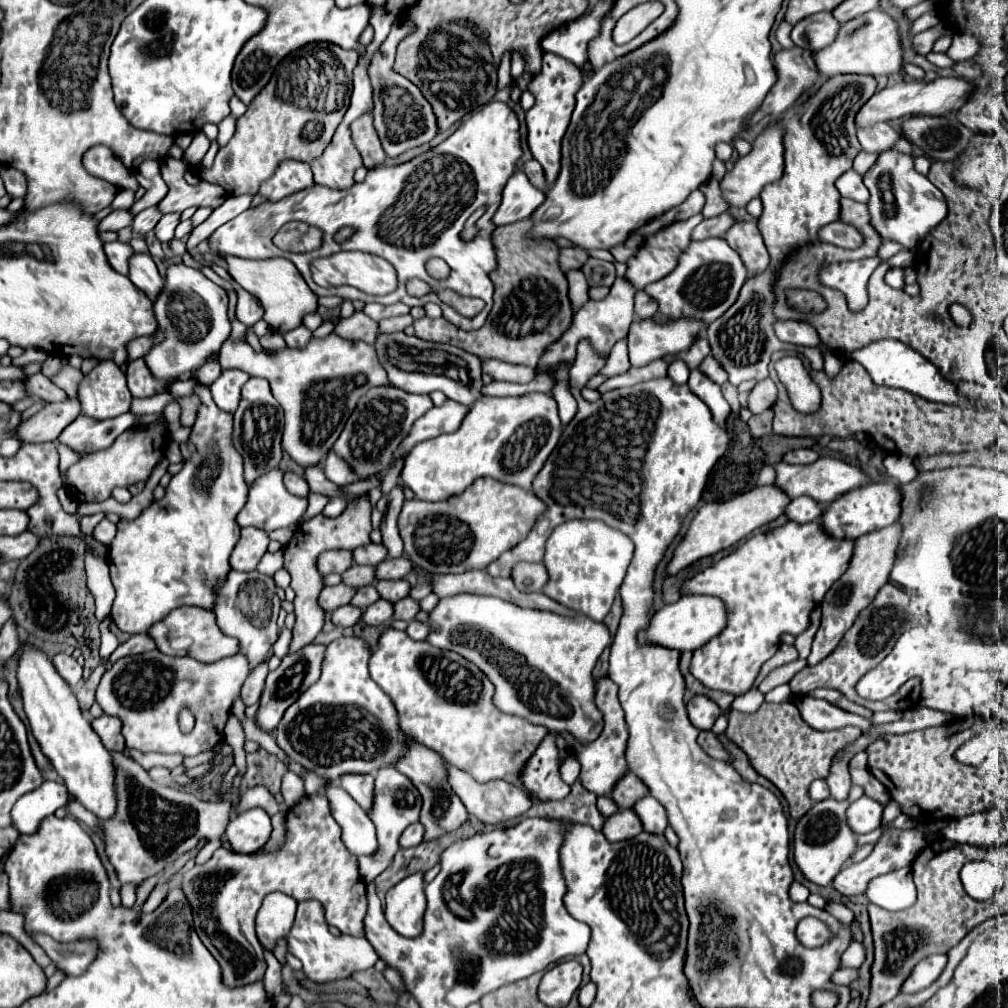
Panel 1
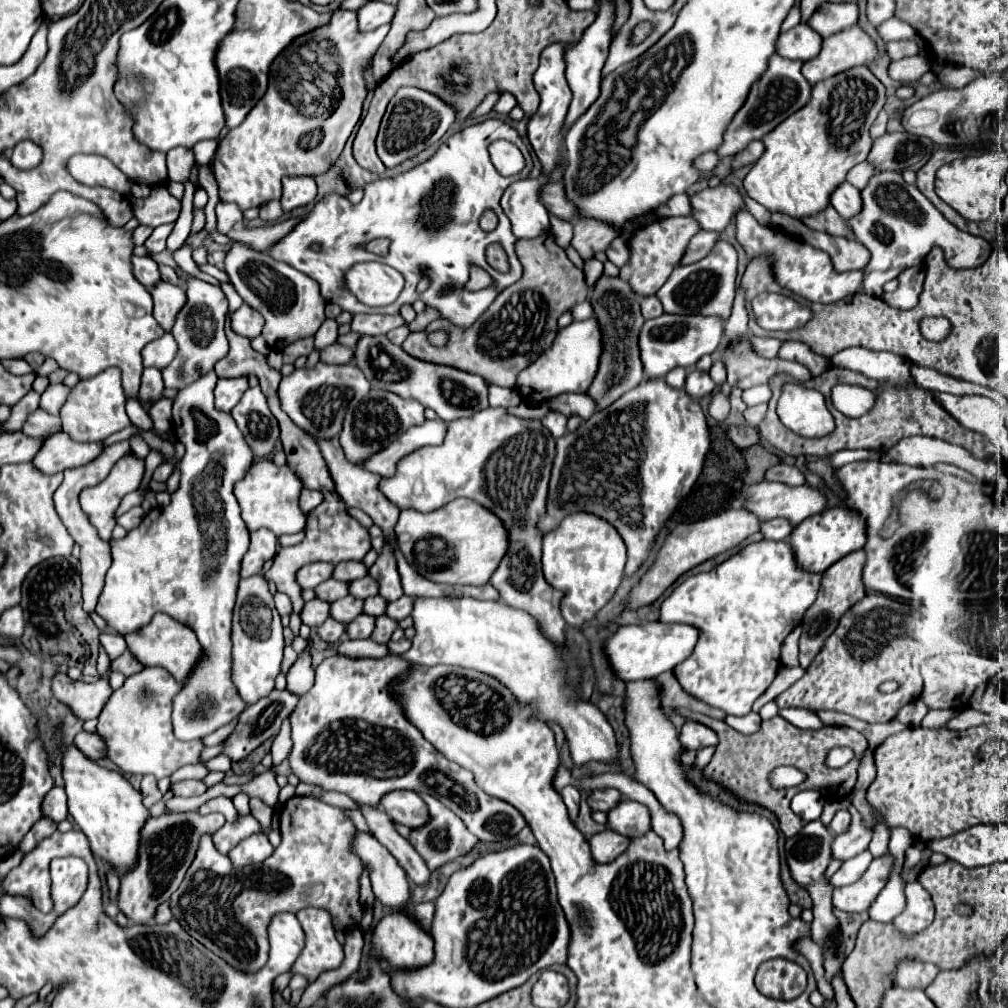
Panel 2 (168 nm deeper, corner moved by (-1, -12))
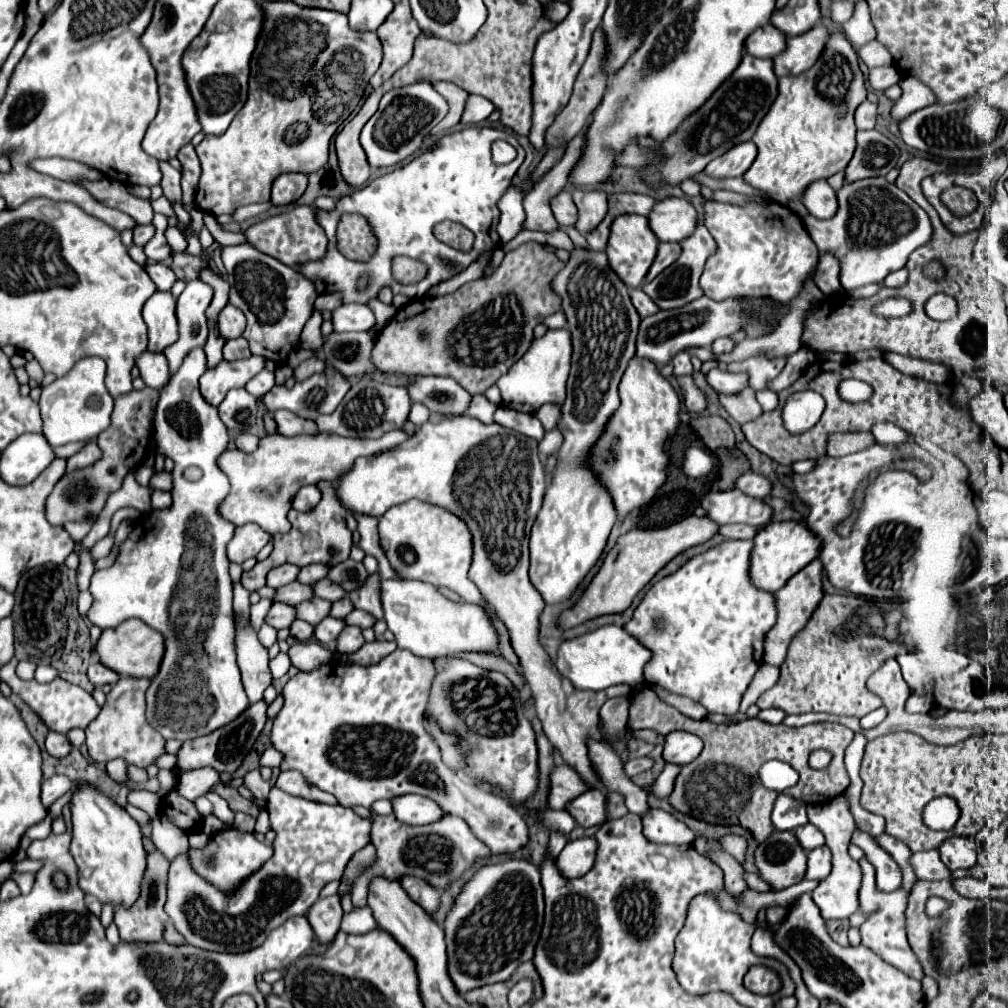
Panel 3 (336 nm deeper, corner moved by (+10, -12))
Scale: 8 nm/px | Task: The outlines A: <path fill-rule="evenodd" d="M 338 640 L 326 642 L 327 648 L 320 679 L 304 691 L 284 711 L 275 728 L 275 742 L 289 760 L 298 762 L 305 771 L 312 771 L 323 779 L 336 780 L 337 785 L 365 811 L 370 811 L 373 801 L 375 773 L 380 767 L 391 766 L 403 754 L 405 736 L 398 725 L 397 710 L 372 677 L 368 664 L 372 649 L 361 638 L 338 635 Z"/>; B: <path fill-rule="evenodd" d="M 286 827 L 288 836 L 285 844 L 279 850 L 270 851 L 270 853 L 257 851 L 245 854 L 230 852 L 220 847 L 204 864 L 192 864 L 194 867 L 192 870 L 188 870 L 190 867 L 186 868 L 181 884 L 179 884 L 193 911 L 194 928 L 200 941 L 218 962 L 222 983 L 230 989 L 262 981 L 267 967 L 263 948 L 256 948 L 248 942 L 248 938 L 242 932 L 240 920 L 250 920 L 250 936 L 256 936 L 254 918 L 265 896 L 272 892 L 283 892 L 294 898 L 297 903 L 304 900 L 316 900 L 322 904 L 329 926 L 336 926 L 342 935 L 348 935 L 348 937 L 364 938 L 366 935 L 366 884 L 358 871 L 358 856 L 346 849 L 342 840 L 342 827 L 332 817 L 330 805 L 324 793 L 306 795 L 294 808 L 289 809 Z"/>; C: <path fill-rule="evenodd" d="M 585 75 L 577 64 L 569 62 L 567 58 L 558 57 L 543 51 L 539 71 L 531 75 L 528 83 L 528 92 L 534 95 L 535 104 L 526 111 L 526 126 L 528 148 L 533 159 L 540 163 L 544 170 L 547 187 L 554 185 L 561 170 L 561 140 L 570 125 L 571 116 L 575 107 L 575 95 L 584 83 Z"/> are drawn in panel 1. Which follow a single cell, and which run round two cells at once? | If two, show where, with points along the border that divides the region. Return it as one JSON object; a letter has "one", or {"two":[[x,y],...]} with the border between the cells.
{"A":{"two":[[374,775],[372,773],[347,772],[343,773],[336,780]]},"B":"one","C":"one"}

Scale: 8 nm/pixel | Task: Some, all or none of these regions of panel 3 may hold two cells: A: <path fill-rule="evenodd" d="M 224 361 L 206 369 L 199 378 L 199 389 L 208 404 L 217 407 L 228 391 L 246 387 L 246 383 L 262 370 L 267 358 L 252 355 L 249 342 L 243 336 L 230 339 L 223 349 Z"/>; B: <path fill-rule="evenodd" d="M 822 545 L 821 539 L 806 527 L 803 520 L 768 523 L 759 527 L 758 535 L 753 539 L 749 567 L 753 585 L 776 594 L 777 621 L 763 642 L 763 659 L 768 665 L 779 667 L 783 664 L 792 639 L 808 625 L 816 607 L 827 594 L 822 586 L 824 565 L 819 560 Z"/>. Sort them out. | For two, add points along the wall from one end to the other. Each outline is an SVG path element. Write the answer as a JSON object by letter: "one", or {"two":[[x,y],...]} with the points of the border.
{"A":{"two":[[251,355],[237,359],[224,361]]},"B":{"two":[[818,559],[810,561],[775,593]]}}

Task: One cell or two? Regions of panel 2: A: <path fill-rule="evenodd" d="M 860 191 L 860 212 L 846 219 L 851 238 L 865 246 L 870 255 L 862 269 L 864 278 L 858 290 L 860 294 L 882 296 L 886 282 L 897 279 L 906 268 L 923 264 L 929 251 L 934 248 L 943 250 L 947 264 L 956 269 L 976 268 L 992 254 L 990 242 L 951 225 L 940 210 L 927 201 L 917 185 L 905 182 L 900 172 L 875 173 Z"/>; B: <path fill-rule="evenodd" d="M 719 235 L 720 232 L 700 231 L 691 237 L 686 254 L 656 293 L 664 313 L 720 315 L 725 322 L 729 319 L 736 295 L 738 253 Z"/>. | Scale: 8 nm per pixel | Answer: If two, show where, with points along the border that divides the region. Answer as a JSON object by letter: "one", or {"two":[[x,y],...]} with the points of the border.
{"A":"one","B":{"two":[[719,239],[714,242],[709,251],[700,259],[679,265]]}}

